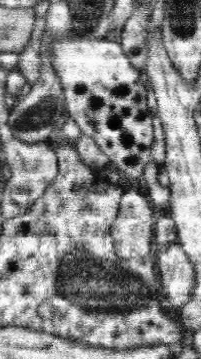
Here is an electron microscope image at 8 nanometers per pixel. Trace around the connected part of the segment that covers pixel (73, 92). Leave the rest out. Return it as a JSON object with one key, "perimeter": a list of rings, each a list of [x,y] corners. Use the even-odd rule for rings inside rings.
{"perimeter":[[[117,36],[105,38],[65,37],[52,45],[52,65],[55,66],[64,98],[65,110],[68,117],[73,118],[82,133],[93,138],[101,151],[108,156],[126,183],[129,179],[142,181],[143,171],[147,163],[151,163],[151,143],[153,143],[153,118],[147,106],[147,79],[145,73],[140,73],[129,61],[121,47]]]}

